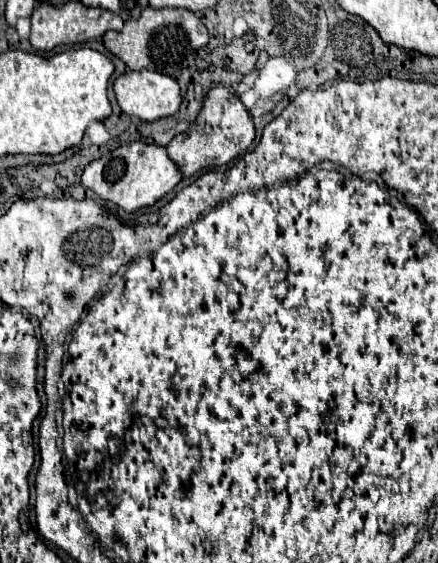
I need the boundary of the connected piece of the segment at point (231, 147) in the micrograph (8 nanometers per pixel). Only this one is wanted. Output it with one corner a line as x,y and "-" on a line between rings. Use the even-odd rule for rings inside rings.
214,86
214,90
208,92
204,106
194,122
194,128
186,134
178,134
168,144
168,156
178,166
184,178
194,176
206,166
226,166
234,158
240,158
254,142
254,124
244,108
244,104
238,100
234,90
226,86

